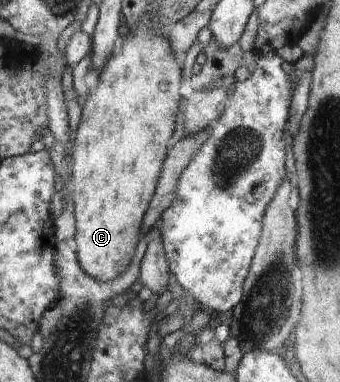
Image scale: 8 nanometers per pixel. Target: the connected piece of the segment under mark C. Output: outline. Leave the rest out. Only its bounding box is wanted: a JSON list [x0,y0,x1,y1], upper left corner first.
[72,21,182,283]

